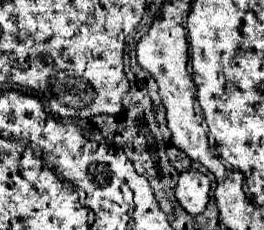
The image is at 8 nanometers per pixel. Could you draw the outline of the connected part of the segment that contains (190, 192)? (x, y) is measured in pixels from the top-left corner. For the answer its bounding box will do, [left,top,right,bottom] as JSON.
[175,172,211,214]

